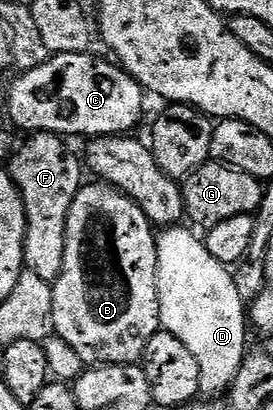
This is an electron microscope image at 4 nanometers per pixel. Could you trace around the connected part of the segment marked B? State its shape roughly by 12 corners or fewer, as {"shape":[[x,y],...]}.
{"shape":[[111,184],[69,209],[54,334],[134,364],[161,329],[157,231]]}

